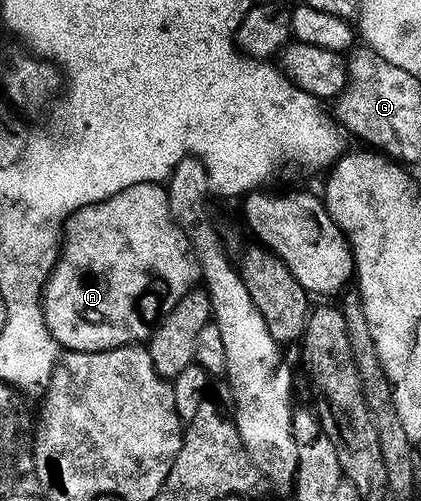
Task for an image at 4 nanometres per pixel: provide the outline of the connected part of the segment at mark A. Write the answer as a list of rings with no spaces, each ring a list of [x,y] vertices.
[[[131,182],[119,194],[80,208],[66,220],[57,263],[41,290],[42,317],[58,345],[71,352],[88,352],[91,345],[141,342],[150,335],[167,305],[190,290],[192,280],[195,280],[193,253],[185,230],[174,215],[168,187],[161,182]]]

